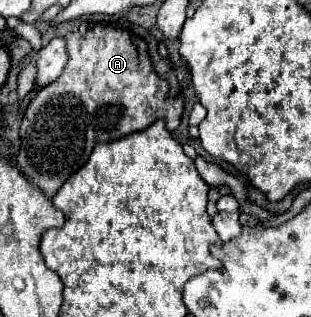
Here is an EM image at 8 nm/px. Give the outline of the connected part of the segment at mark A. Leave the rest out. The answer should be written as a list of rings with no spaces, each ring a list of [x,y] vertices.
[[[95,26],[85,36],[79,32],[71,32],[65,36],[67,42],[67,68],[55,84],[39,90],[37,96],[29,102],[23,120],[21,120],[21,148],[17,154],[17,168],[21,174],[41,188],[41,192],[53,200],[59,188],[69,180],[73,172],[77,172],[87,160],[91,150],[99,142],[113,142],[121,136],[145,130],[157,120],[167,124],[167,130],[175,130],[181,122],[183,114],[183,100],[181,98],[167,98],[169,86],[163,78],[155,74],[151,68],[151,60],[147,54],[147,44],[135,34],[125,30],[113,30],[107,26]]]

